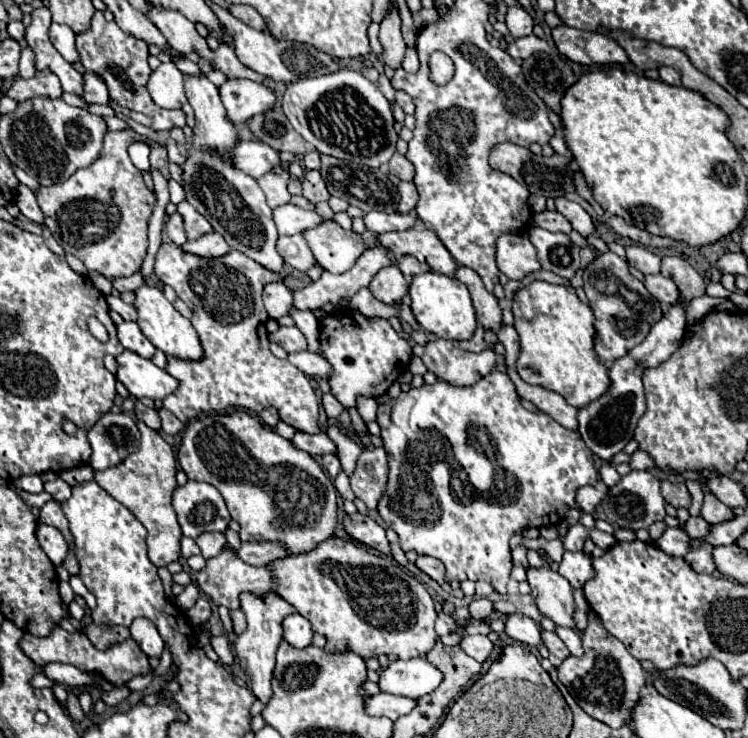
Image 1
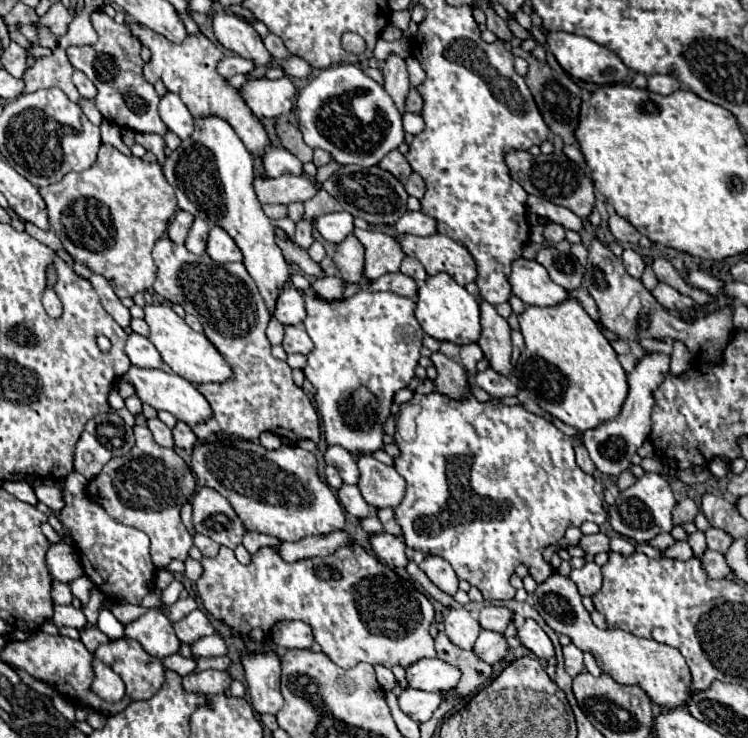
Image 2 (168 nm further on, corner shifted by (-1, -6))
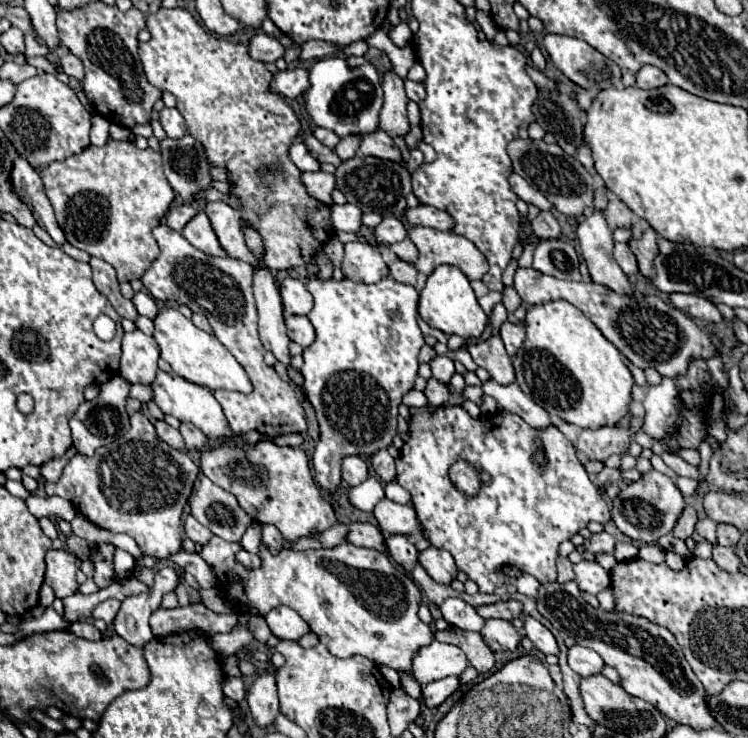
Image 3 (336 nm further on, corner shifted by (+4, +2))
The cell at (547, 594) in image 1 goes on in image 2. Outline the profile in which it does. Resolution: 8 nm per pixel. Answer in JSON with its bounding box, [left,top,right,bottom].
[532,571,690,709]

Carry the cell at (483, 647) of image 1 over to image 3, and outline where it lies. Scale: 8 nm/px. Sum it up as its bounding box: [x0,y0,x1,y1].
[481,619,523,651]

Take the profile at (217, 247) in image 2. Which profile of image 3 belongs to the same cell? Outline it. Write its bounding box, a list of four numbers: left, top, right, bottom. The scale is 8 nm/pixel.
[139,7,333,279]

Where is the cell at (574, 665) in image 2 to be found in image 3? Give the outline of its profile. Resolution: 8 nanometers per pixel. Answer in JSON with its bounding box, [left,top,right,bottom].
[569,645,605,677]

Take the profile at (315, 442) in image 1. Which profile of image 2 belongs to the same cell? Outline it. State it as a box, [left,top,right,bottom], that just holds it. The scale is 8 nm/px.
[324,445,358,483]

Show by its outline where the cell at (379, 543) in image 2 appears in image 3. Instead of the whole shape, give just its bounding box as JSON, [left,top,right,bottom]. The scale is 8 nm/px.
[387,535,417,573]

